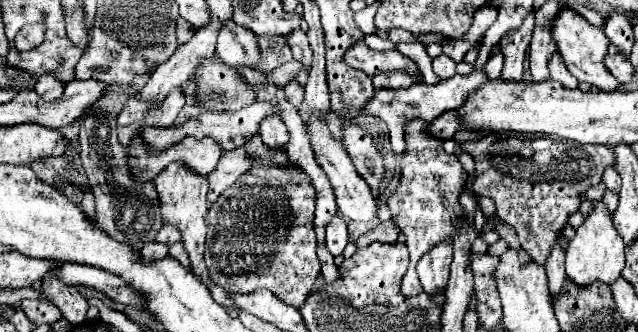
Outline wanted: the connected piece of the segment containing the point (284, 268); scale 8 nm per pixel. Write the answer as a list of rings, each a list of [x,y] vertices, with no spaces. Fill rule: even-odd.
[[[264,163],[264,167],[252,167],[252,171],[246,171],[238,183],[234,183],[232,187],[228,187],[228,191],[224,191],[224,195],[218,197],[218,201],[208,209],[206,213],[206,223],[208,223],[208,237],[206,237],[206,251],[204,251],[204,261],[208,263],[208,277],[210,279],[218,279],[224,277],[224,289],[228,293],[252,293],[256,289],[270,289],[278,299],[282,299],[284,303],[300,309],[300,303],[304,303],[304,299],[312,293],[314,289],[314,281],[320,277],[320,261],[316,255],[316,233],[314,233],[314,207],[316,207],[316,189],[310,181],[310,175],[296,167],[272,167],[272,163]]]

